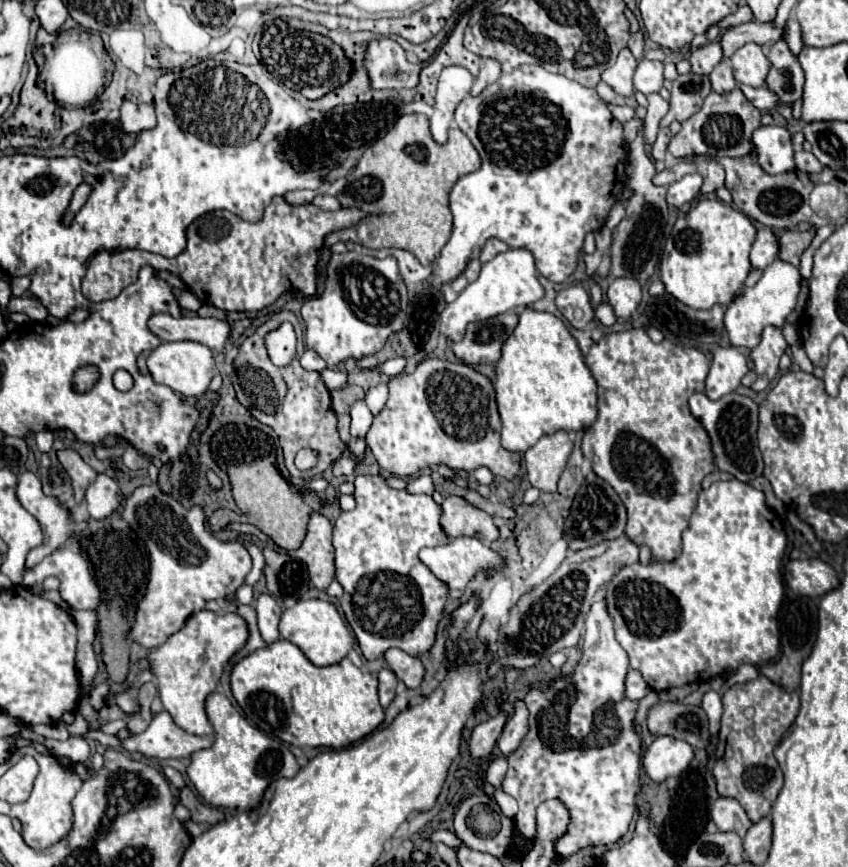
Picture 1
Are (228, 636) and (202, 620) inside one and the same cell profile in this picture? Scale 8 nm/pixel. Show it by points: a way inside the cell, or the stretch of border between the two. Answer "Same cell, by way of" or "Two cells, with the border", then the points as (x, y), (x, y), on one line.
Same cell, by way of (226, 638)

